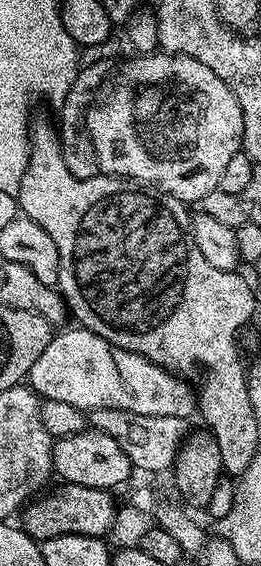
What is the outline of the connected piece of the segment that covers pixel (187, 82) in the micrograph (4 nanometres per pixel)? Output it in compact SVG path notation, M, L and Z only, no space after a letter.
M165 51L144 53L134 59L136 60L128 62L119 71L118 82L115 83L114 90L110 93L110 101L100 102L101 100L99 100L84 118L84 132L92 139L92 147L96 151L96 163L99 170L103 174L112 177L124 177L131 182L153 187L187 203L201 202L202 197L208 195L208 191L218 187L220 174L224 172L224 166L232 160L232 155L236 155L242 149L244 115L240 111L240 103L234 98L230 88L218 76L208 67L204 67L204 63L200 63L196 59L183 57L181 53L168 53Z

